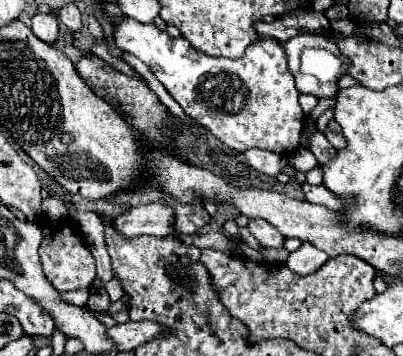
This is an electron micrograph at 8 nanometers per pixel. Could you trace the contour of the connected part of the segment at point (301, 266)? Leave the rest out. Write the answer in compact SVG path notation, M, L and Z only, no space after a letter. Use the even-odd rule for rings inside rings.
M303 243L297 251L289 255L285 265L297 275L309 275L309 273L315 273L325 261L327 261L327 255L321 249L315 249L315 245L311 243Z

